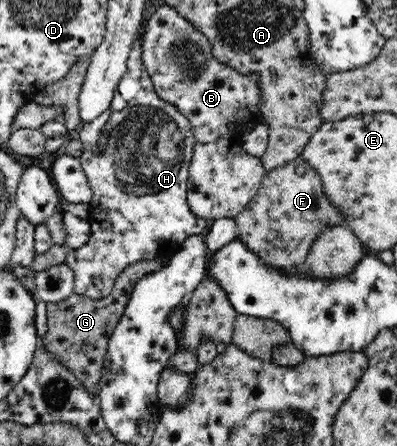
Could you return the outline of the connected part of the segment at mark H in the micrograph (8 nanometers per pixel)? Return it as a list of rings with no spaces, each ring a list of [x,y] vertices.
[[[144,19],[142,22],[142,32],[140,33],[139,38],[133,42],[134,46],[132,46],[130,57],[128,58],[128,61],[127,61],[127,70],[122,75],[122,78],[120,79],[120,82],[118,83],[118,86],[114,94],[114,98],[112,100],[112,104],[110,108],[108,108],[108,110],[104,112],[104,114],[98,116],[96,120],[94,120],[93,122],[84,124],[84,128],[82,128],[82,130],[80,130],[80,132],[76,135],[80,138],[80,142],[82,142],[82,146],[83,146],[82,152],[79,156],[79,160],[81,161],[81,166],[84,169],[86,176],[88,177],[88,183],[90,183],[90,187],[92,187],[92,192],[93,192],[93,196],[89,202],[89,214],[85,218],[90,223],[91,233],[90,233],[90,236],[88,237],[88,240],[86,241],[86,244],[84,244],[83,247],[69,249],[67,258],[66,258],[67,259],[66,264],[72,271],[74,271],[74,278],[75,278],[74,292],[78,293],[79,295],[86,295],[93,299],[101,299],[101,298],[104,298],[105,296],[108,296],[108,294],[110,294],[110,291],[112,290],[115,278],[118,276],[118,273],[124,270],[124,268],[126,268],[128,264],[136,264],[138,260],[156,260],[155,258],[161,258],[161,259],[167,260],[175,252],[178,252],[178,250],[180,250],[181,244],[184,242],[184,239],[187,239],[189,236],[192,236],[192,235],[202,234],[202,232],[206,230],[206,226],[208,226],[208,222],[206,222],[206,219],[198,218],[194,213],[192,213],[187,203],[187,174],[189,170],[189,163],[191,162],[191,158],[193,155],[193,148],[195,146],[195,137],[194,137],[193,127],[190,125],[190,122],[188,121],[187,116],[184,116],[173,104],[170,104],[168,101],[162,100],[158,96],[158,93],[155,91],[155,86],[153,85],[153,82],[151,81],[150,75],[148,74],[148,71],[145,69],[143,61],[142,61],[141,35],[144,34],[144,25],[146,24],[146,22],[148,22],[148,20]]]

